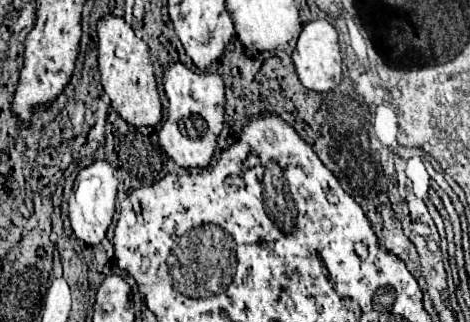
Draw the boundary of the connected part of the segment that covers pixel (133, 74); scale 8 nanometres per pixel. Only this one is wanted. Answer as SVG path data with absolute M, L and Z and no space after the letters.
M103 17L97 27L99 33L99 71L105 93L111 99L113 109L123 121L133 127L153 127L161 121L161 99L153 75L149 47L143 39L137 39L131 25L121 17Z

